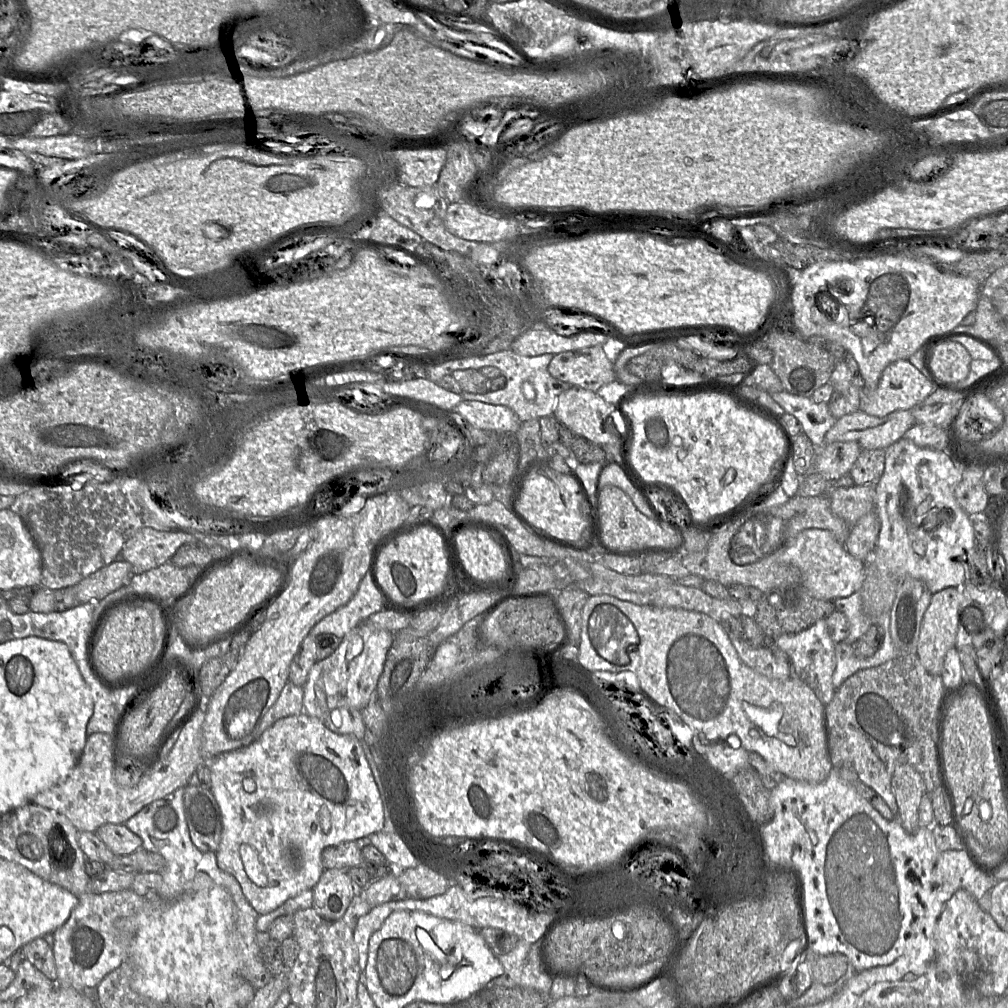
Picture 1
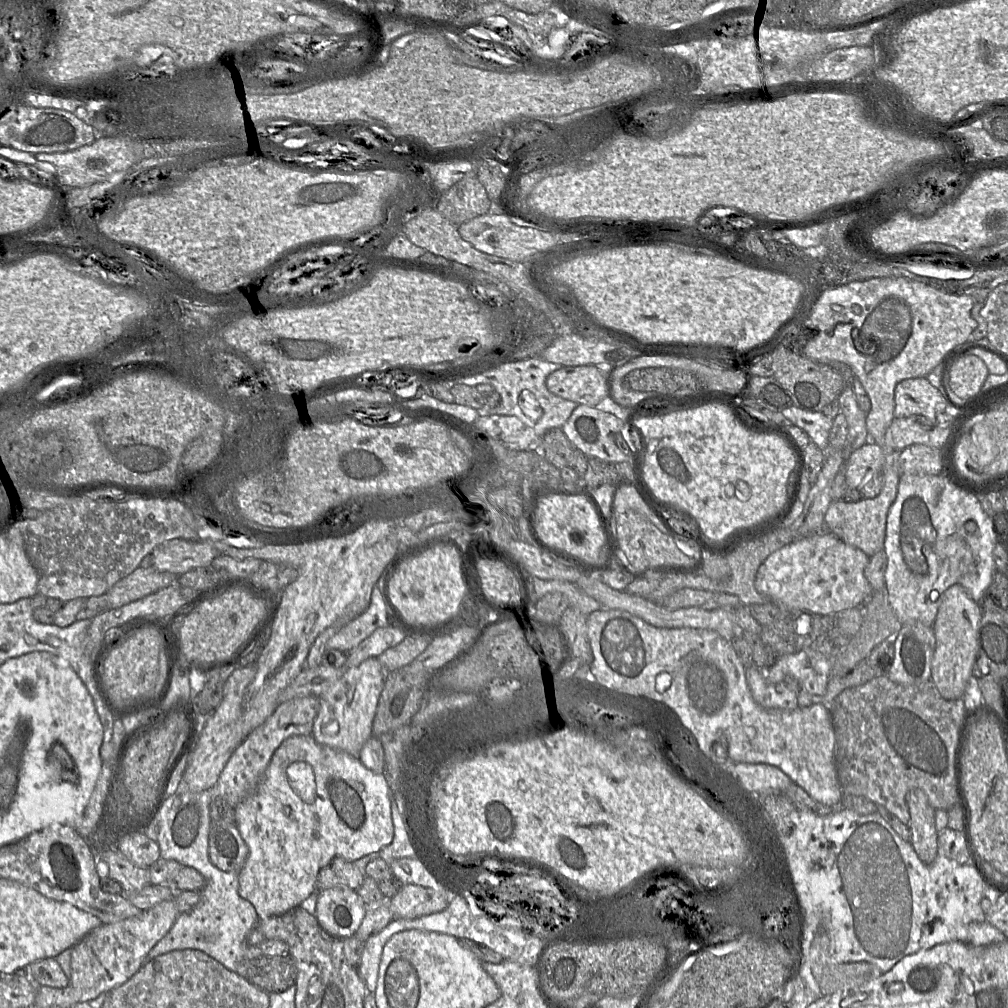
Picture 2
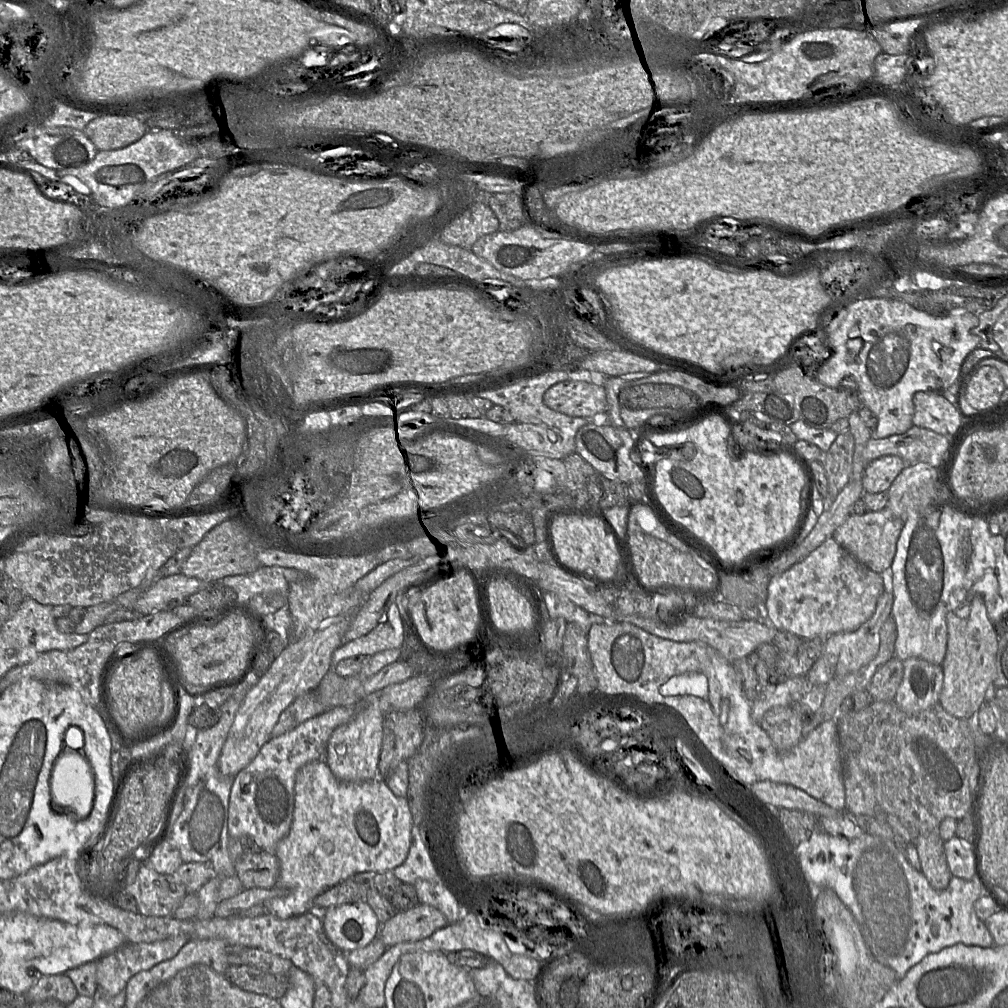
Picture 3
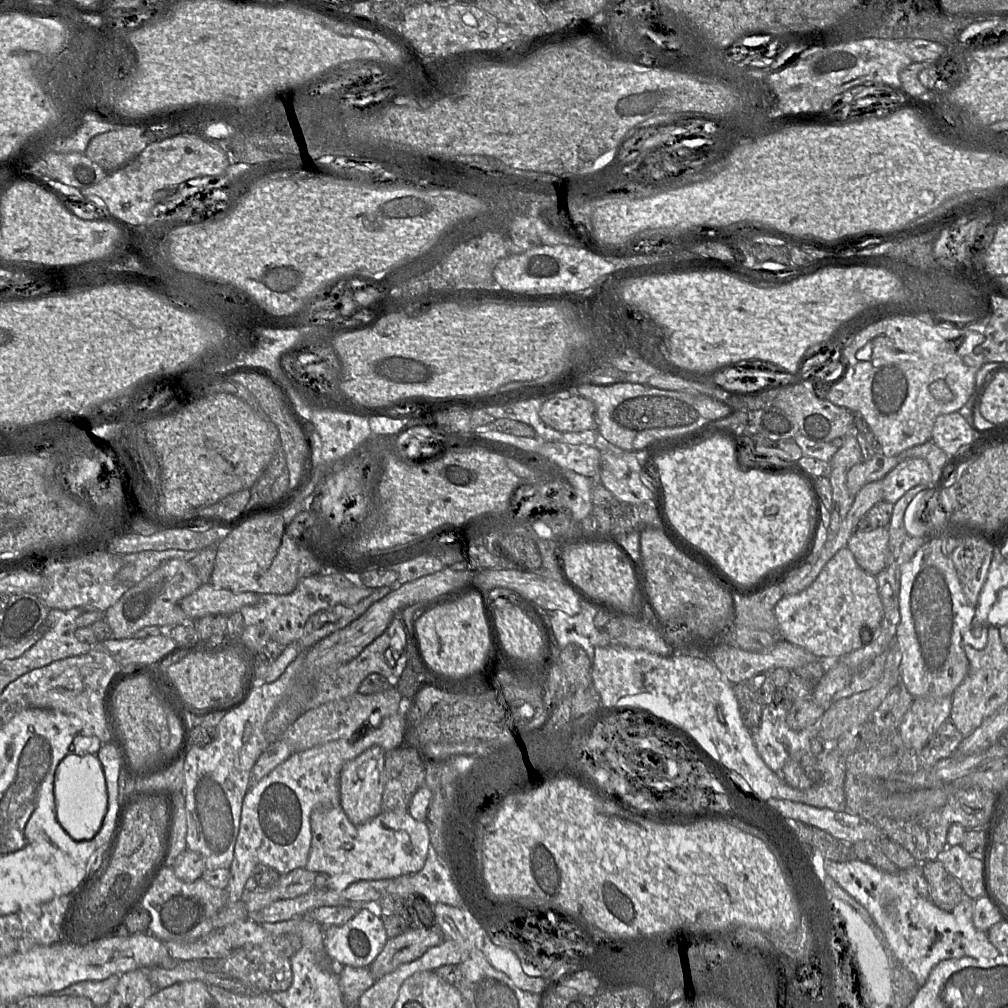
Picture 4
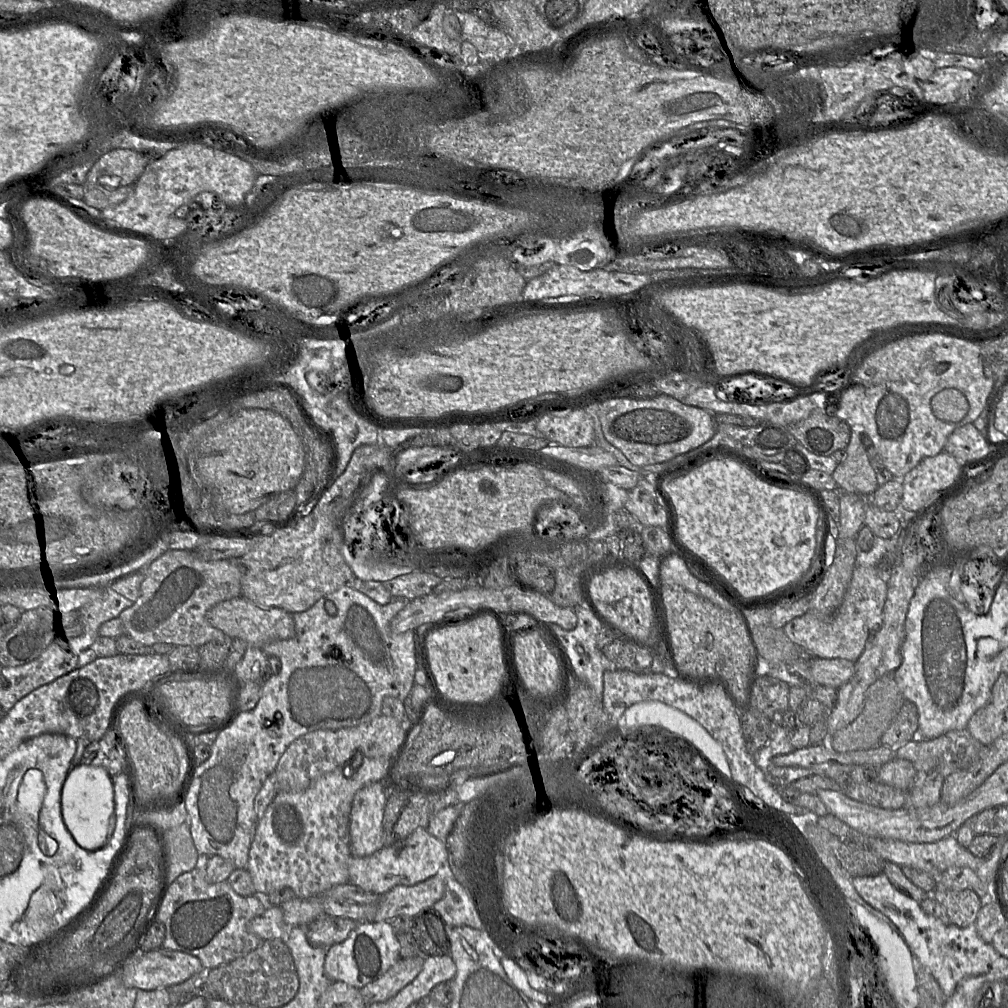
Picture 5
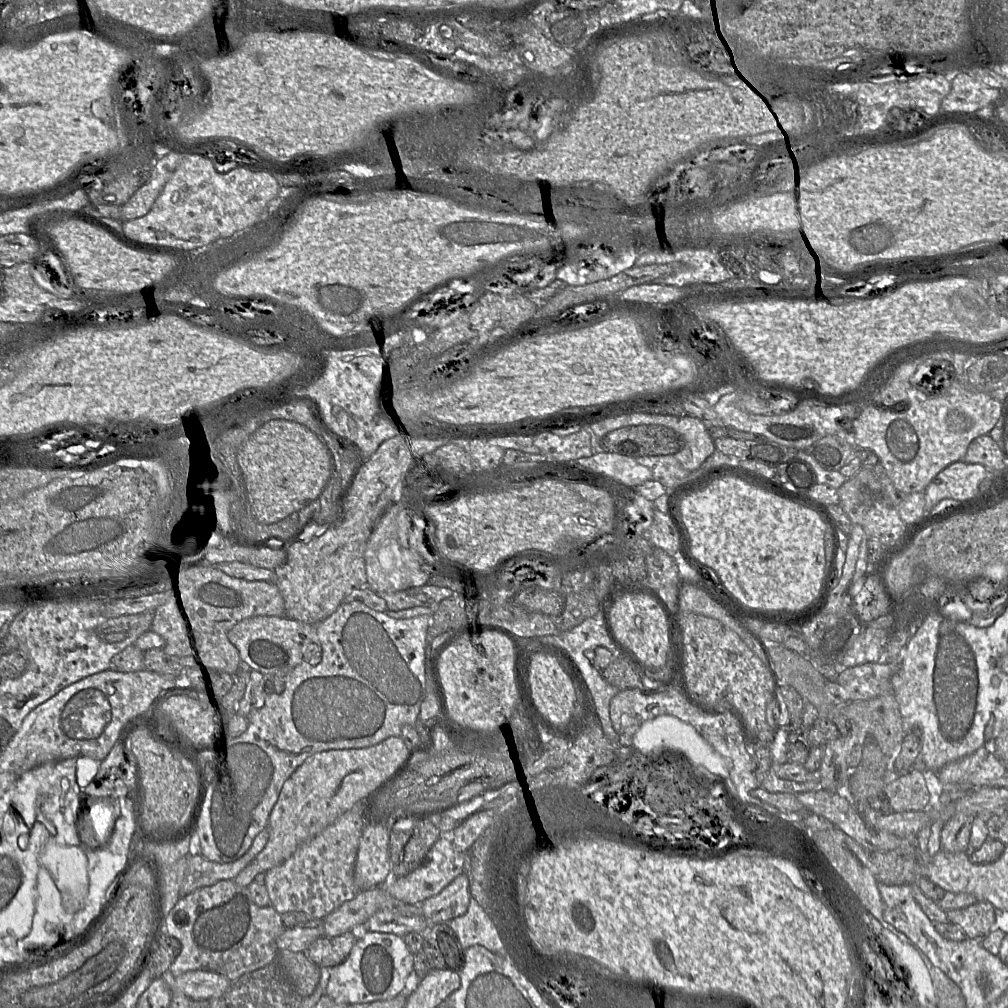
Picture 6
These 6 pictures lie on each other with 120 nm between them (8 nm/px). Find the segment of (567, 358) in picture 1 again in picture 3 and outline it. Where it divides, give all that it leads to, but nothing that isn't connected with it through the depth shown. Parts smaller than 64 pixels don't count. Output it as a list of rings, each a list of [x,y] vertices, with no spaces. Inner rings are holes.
[[[566,380],[552,385],[543,400],[550,409],[572,417],[592,418],[607,412],[605,388],[582,380]]]

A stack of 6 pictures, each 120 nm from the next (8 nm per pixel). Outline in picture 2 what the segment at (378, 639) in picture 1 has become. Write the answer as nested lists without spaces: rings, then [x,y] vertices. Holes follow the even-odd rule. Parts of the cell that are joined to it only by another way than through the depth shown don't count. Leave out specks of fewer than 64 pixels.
[[[370,657],[346,669],[343,676],[319,697],[319,710],[314,720],[312,735],[322,745],[358,757],[362,747],[373,736],[373,721],[384,688],[386,672],[378,657]]]

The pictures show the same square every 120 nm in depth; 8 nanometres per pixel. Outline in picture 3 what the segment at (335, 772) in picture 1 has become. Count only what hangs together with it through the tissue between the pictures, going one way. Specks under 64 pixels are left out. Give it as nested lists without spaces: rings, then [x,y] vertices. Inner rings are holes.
[[[325,761],[310,762],[301,767],[295,780],[295,811],[289,833],[276,849],[279,876],[274,886],[282,893],[266,901],[267,913],[289,918],[305,913],[315,897],[359,872],[393,871],[406,860],[412,837],[412,814],[407,799],[395,795],[383,779],[346,783],[340,781]]]

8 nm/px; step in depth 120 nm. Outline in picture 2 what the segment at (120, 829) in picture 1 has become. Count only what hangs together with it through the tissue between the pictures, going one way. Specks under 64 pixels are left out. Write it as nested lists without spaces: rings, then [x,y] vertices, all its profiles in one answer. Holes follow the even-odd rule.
[[[144,833],[126,836],[117,845],[116,850],[132,863],[144,868],[149,868],[161,859],[159,845]]]

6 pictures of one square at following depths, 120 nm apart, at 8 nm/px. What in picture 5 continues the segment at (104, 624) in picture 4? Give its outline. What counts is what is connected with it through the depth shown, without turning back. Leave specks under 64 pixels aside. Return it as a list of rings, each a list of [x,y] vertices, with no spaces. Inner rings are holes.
[[[168,551],[154,560],[144,571],[140,596],[120,613],[119,618],[125,633],[133,640],[147,646],[167,643],[173,646],[199,647],[208,642],[227,642],[228,636],[213,627],[206,615],[216,604],[239,596],[241,596],[241,575],[234,561],[224,559],[210,561],[189,551]]]

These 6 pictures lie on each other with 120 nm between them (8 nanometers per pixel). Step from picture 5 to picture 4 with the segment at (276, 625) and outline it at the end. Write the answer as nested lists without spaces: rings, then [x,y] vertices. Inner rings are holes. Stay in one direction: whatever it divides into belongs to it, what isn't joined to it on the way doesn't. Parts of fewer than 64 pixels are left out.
[[[206,583],[184,597],[181,608],[190,619],[197,619],[208,615],[232,614],[244,606],[256,604],[258,600],[257,593],[235,593]]]

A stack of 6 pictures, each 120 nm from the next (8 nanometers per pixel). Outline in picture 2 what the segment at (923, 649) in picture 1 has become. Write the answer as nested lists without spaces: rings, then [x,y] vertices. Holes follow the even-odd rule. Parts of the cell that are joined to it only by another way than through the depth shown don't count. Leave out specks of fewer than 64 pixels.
[[[961,585],[949,588],[944,594],[932,626],[935,649],[931,662],[931,680],[947,700],[962,699],[968,680],[975,674],[980,652],[980,623],[983,609]]]

